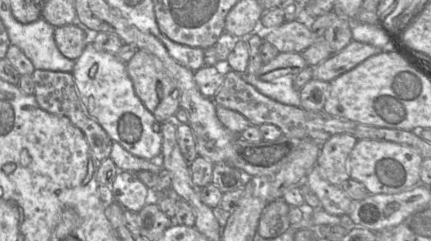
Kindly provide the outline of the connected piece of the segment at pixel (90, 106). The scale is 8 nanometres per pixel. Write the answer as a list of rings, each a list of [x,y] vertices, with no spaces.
[[[88,41],[72,70],[76,89],[86,113],[96,120],[112,141],[136,157],[152,160],[161,154],[160,123],[137,97],[126,63],[115,54],[98,51]]]

